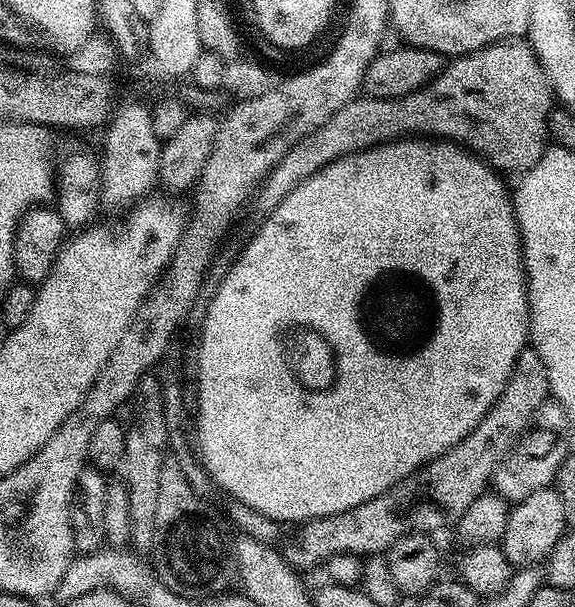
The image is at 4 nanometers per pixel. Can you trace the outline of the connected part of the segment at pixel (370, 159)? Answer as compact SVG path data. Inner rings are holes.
M406 137L406 138L403 138L403 139L395 139L395 140L393 140L393 142L391 142L391 143L380 143L380 144L379 144L379 145L378 145L378 146L377 146L377 147L368 147L368 148L367 148L367 150L365 150L365 151L356 151L356 152L355 152L355 153L351 153L351 154L350 154L350 155L348 155L348 156L347 156L347 157L343 157L343 158L342 158L342 159L337 159L337 160L336 160L336 161L335 161L335 162L333 162L333 163L332 163L332 164L331 164L331 165L327 165L327 166L326 166L326 167L325 167L325 168L324 168L324 169L322 169L322 171L320 171L320 172L319 172L319 173L315 173L315 174L314 174L314 175L313 175L313 176L312 176L312 177L310 177L310 179L308 179L308 180L307 180L307 181L303 181L303 182L302 182L302 183L300 183L300 184L299 184L299 185L298 185L298 186L297 186L297 188L296 188L296 189L295 189L295 190L293 190L293 191L292 191L292 192L291 192L291 193L287 193L287 197L286 197L286 198L285 198L285 200L284 200L284 201L283 201L283 202L282 202L282 203L281 203L281 204L280 204L280 205L278 205L278 207L276 207L276 209L274 209L274 210L273 210L273 211L270 211L270 212L268 212L268 214L266 214L266 215L265 215L265 216L264 216L264 219L265 219L265 224L263 224L263 225L262 225L262 227L261 227L261 228L259 228L259 229L258 229L258 231L257 231L257 232L255 232L255 233L254 233L254 235L253 235L253 240L251 240L251 241L250 241L250 243L249 243L249 244L247 244L247 245L246 245L246 247L245 247L245 248L243 248L243 249L242 249L242 251L241 251L241 256L239 256L239 257L238 257L238 259L237 259L237 260L235 260L235 261L234 261L234 263L233 263L233 264L231 264L231 265L230 265L230 267L229 267L229 272L227 272L227 273L226 273L226 275L225 275L225 276L223 276L223 277L222 277L222 279L221 279L221 284L219 284L219 285L218 285L218 287L217 287L217 292L215 292L215 293L214 293L214 295L213 295L213 300L211 300L211 301L210 301L210 300L208 300L208 303L207 303L207 306L206 306L206 308L205 308L205 314L204 314L204 316L203 316L203 322L205 322L205 324L203 324L203 325L202 325L202 327L201 327L201 339L202 339L202 341L203 341L203 342L205 342L205 343L225 343L225 344L223 344L223 345L222 345L222 347L221 347L221 352L217 352L217 351L209 351L209 347L208 347L208 345L207 345L207 344L205 344L205 343L201 343L201 344L199 344L199 345L198 345L198 347L197 347L197 351L198 351L198 353L199 353L199 354L201 354L201 355L205 355L205 354L206 354L206 355L205 355L205 359L206 359L206 360L205 360L205 359L201 359L201 360L199 360L199 361L198 361L198 363L197 363L197 399L198 399L198 403L197 403L197 407L198 407L198 409L199 409L199 410L201 410L201 411L202 411L202 413L203 413L203 414L205 414L205 415L209 415L209 423L205 423L205 424L203 424L203 425L202 425L202 423L201 423L201 424L200 424L200 426L198 426L198 427L197 427L197 428L196 428L196 430L197 430L197 436L198 436L198 445L199 445L199 446L200 446L200 447L201 447L201 463L202 463L202 465L203 465L203 466L204 466L204 467L205 467L205 469L206 469L206 472L207 472L207 474L208 474L208 475L209 475L209 478L210 478L210 479L211 479L211 480L212 480L212 482L213 482L213 483L214 483L214 484L216 484L216 486L217 486L217 487L219 487L219 486L221 486L221 487L222 487L222 489L223 489L223 490L225 490L225 491L226 491L226 493L227 493L227 494L229 494L229 495L230 495L230 496L229 496L229 497L228 497L228 498L229 498L229 499L230 499L230 500L233 500L233 501L236 501L236 502L239 502L239 503L242 503L242 504L243 504L243 505L251 505L251 509L255 509L255 510L256 510L256 511L258 511L258 512L259 512L259 513L263 513L263 514L264 514L264 515L266 515L266 516L267 516L267 517L271 517L271 518L272 518L272 519L274 519L274 520L275 520L275 521L276 521L276 523L280 523L280 524L282 524L282 525L288 525L288 523L293 523L293 524L292 524L292 525L300 525L300 524L302 524L302 523L304 523L304 522L306 522L306 521L308 521L308 520L310 520L310 519L322 519L322 518L323 518L323 517L327 517L327 516L328 516L328 515L334 515L334 514L335 514L335 513L343 513L343 512L344 512L344 511L346 511L346 510L347 510L347 509L355 509L355 505L363 505L363 501L371 501L371 497L379 497L379 496L380 496L380 495L381 495L381 494L382 494L382 493L384 493L384 492L385 492L385 491L386 491L386 490L387 490L387 489L391 489L391 488L392 488L392 487L393 487L393 486L395 486L395 485L396 485L396 484L397 484L397 483L402 483L402 482L403 482L403 480L405 480L405 479L406 479L406 478L407 478L407 476L409 476L409 475L413 475L413 474L414 474L414 473L415 473L415 472L416 472L416 471L417 471L417 470L418 470L418 469L420 469L420 467L423 467L423 466L425 466L425 464L426 464L426 463L429 463L429 462L431 462L431 461L432 461L432 460L433 460L433 459L438 459L438 457L440 457L440 456L441 456L441 455L442 455L442 454L443 454L443 453L447 453L447 449L451 449L451 448L452 448L452 447L454 447L454 446L455 446L455 445L459 445L459 441L463 441L463 437L467 437L467 433L471 433L471 432L472 432L472 431L473 431L473 427L474 427L474 425L475 425L475 424L477 424L477 422L478 422L478 421L480 421L480 419L482 419L482 418L483 418L483 417L484 417L484 415L486 415L486 414L487 414L487 413L488 413L488 412L489 412L489 410L490 410L490 409L491 409L491 405L495 405L495 401L496 401L496 400L497 400L497 398L498 398L498 397L499 397L499 396L500 396L500 395L501 395L501 394L502 394L502 393L503 393L503 389L504 389L504 388L505 388L505 386L507 386L507 384L508 384L508 383L509 383L509 378L510 378L510 377L511 377L511 373L512 373L512 372L513 372L513 370L514 370L514 369L515 369L515 365L516 365L516 364L517 364L517 358L518 358L518 357L519 357L519 356L521 356L521 352L522 352L522 351L524 351L524 350L526 350L526 347L527 347L527 340L528 340L528 338L529 338L529 286L528 286L528 285L526 285L526 284L525 284L525 263L524 263L524 261L523 261L523 260L521 260L521 234L520 234L520 233L519 233L519 229L518 229L518 228L517 228L517 218L516 218L516 217L515 217L515 213L514 213L514 212L513 212L513 197L512 197L512 194L511 194L511 191L510 191L510 188L509 188L509 187L508 187L508 186L507 186L507 187L506 187L506 188L505 188L505 183L504 183L504 181L503 181L503 180L501 180L501 179L504 179L504 178L502 178L502 176L501 176L501 175L500 175L500 174L498 174L498 172L496 172L496 171L494 171L494 170L493 170L493 168L492 168L492 167L490 167L490 166L489 166L489 164L488 164L488 163L486 163L486 162L485 162L485 160L483 160L483 159L480 159L480 158L479 158L479 156L478 156L478 155L475 155L475 154L472 154L472 153L470 153L470 152L469 152L469 151L468 151L468 150L466 150L466 148L464 148L464 147L462 147L462 146L461 146L461 144L459 144L459 143L454 143L454 142L452 142L452 141L446 141L446 140L443 140L443 139L435 139L435 138L432 138L432 137ZM385 267L413 267L413 271L421 271L421 275L425 275L425 278L426 278L426 279L429 279L429 280L430 280L430 282L432 282L432 283L433 283L433 287L434 287L434 288L435 288L435 290L436 290L436 294L435 294L435 301L436 301L436 302L437 302L437 318L436 318L436 323L435 323L435 325L434 325L434 336L433 336L433 338L432 338L432 340L431 340L431 342L429 342L429 343L427 343L427 344L424 344L424 345L421 345L421 346L418 346L418 347L417 347L417 348L416 348L416 350L414 350L414 351L417 351L417 352L415 352L415 353L414 353L414 355L405 355L405 356L401 356L401 355L388 355L388 353L387 353L387 352L385 352L385 351L388 351L388 350L385 350L385 349L379 349L379 347L378 347L378 344L376 344L376 343L366 343L366 344L365 344L365 335L361 335L361 327L357 327L357 299L361 299L361 287L365 287L365 283L367 283L367 282L368 282L368 281L369 281L369 279L370 279L370 278L371 278L371 276L372 276L372 275L377 275L377 271L381 271L381 270L383 270L383 269L384 269L384 268L385 268ZM288 327L295 327L295 328L294 328L294 329L308 329L308 330L311 330L311 331L314 331L314 332L315 332L315 333L317 333L317 334L321 334L321 335L322 335L322 337L323 337L323 338L325 338L325 339L326 339L326 340L327 340L327 342L329 342L329 343L331 343L331 344L332 344L332 345L337 345L337 346L334 346L334 348L333 348L333 353L334 353L334 359L335 359L335 361L336 361L336 362L337 362L337 379L336 379L336 380L335 380L335 381L334 381L334 383L333 383L333 386L332 386L332 387L330 387L330 388L329 388L329 390L328 390L328 391L309 391L309 390L308 390L308 388L306 388L306 387L304 387L304 386L302 386L302 385L301 385L301 383L299 383L299 382L298 382L298 377L297 377L297 375L296 375L296 374L294 374L294 372L293 372L293 371L292 371L292 370L291 370L291 367L290 367L290 364L289 364L289 367L288 367L288 365L287 365L287 364L285 364L285 355L284 355L284 353L283 353L283 352L281 352L281 349L280 349L280 345L281 345L281 334L283 334L283 333L284 333L284 331L285 331L285 330L287 330L287 329L288 329ZM339 343L354 343L354 344L355 344L355 345L361 345L361 346L358 346L358 348L359 348L359 349L358 349L358 351L356 351L356 349L355 349L355 348L353 348L353 347L340 347L340 345L339 345Z

